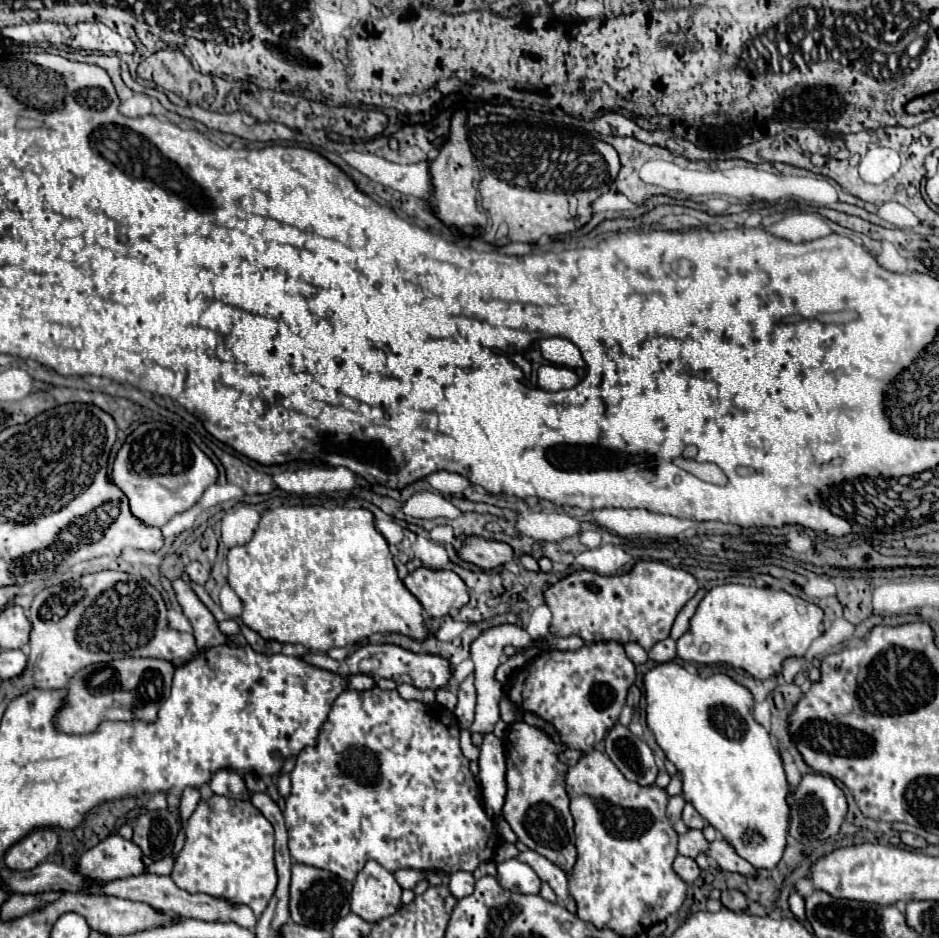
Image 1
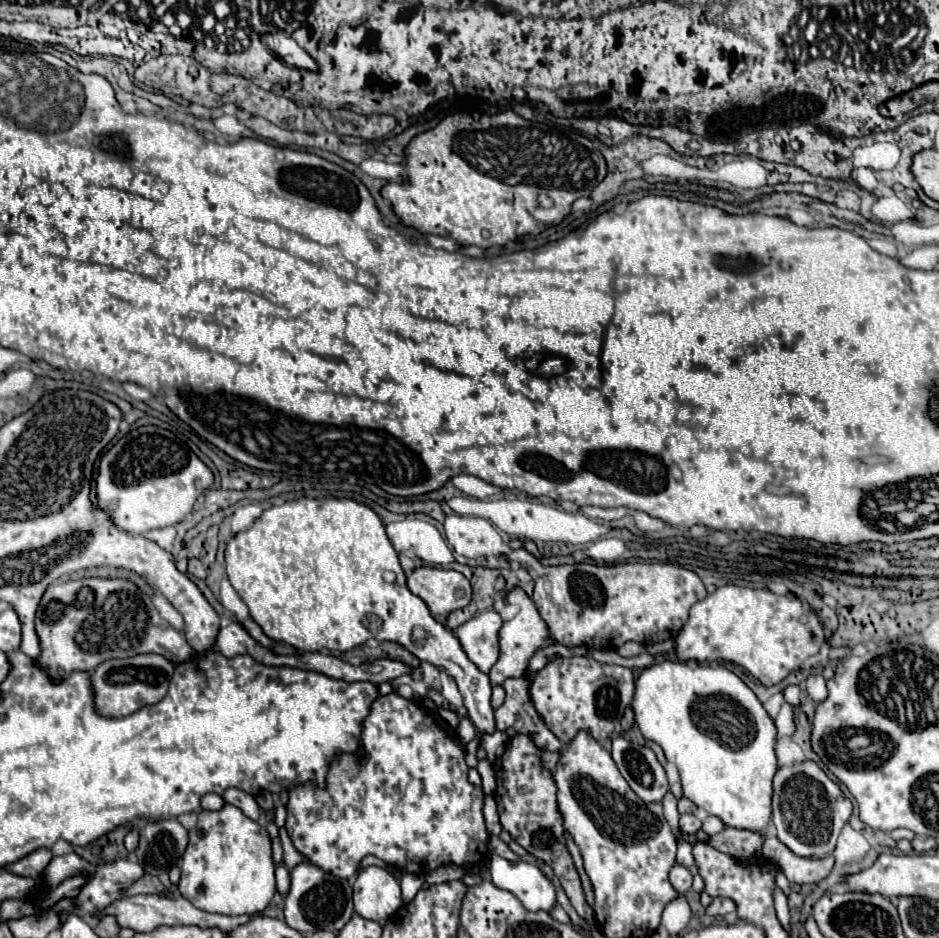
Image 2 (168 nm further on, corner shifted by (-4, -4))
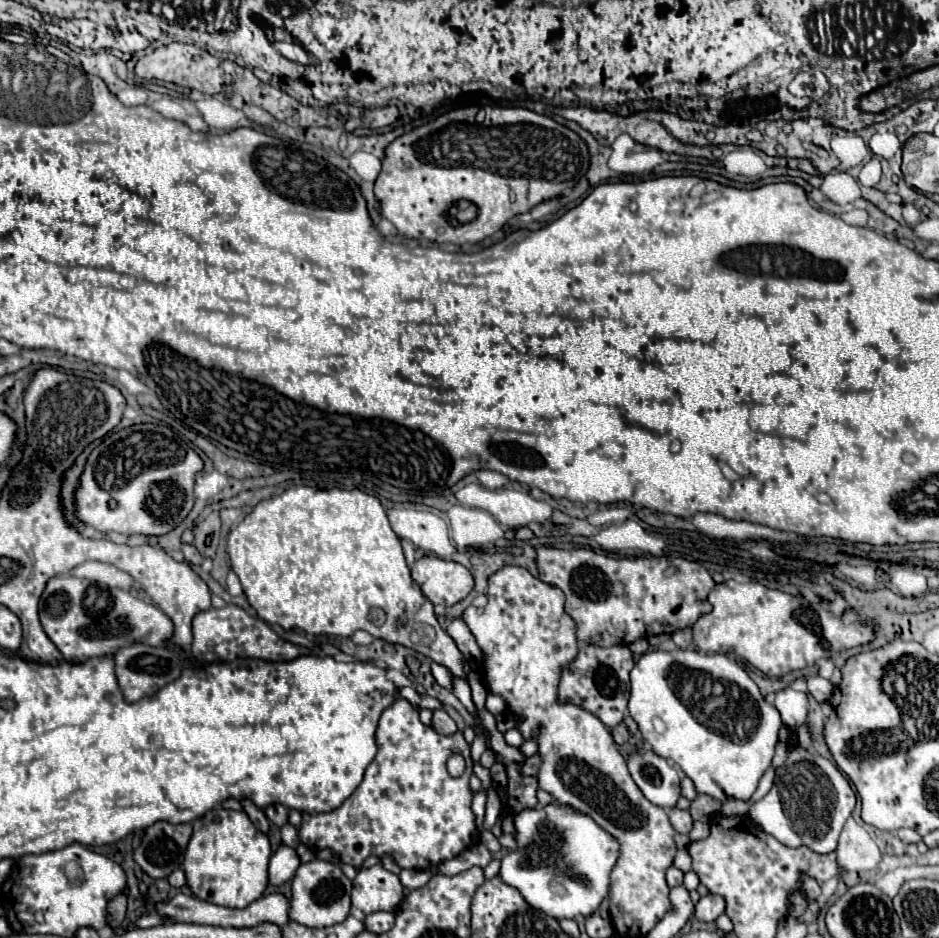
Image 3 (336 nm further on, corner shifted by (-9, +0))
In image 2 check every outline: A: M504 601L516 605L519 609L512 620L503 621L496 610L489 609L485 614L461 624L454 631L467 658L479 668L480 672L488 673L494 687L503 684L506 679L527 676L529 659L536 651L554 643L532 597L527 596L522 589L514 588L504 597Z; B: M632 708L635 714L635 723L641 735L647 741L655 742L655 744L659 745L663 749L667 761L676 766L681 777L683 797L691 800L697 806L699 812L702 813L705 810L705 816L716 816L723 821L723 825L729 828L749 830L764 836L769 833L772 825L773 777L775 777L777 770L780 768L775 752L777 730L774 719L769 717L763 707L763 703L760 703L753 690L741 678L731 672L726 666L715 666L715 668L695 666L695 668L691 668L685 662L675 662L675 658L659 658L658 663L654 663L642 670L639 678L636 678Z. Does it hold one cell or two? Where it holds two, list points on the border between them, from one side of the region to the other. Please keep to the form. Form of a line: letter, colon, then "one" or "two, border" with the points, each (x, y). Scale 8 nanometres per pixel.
A: two, border (503, 621), (498, 629), (499, 655), (488, 673)
B: one

